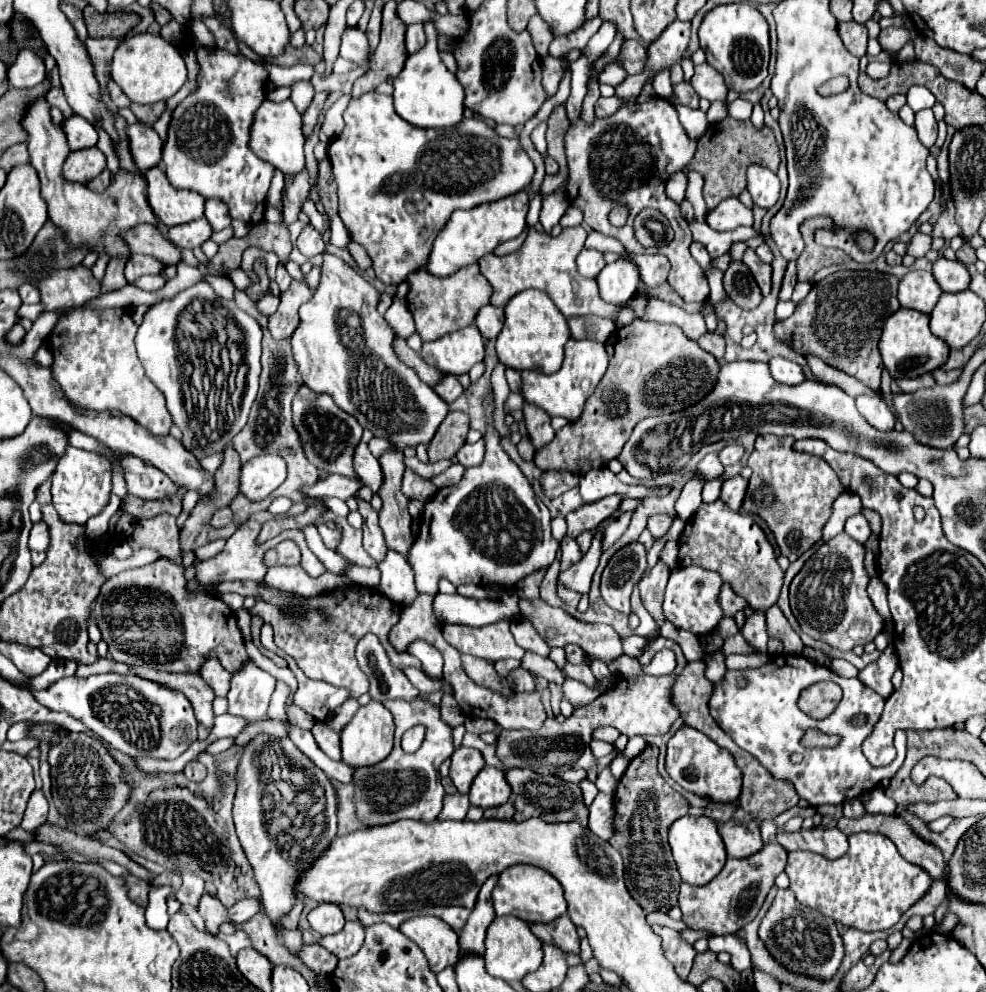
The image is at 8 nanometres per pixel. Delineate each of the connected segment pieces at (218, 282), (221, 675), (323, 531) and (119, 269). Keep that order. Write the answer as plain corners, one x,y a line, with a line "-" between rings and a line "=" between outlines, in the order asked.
204,276
204,280
206,282
210,282
212,286
214,286
214,290
216,290
216,294
218,296
222,296
222,298
228,298
228,300
234,300
234,292
236,292
236,286
234,286
234,282
230,280
230,278
212,278
212,276
=
208,658
200,668
200,676
206,680
206,684
214,690
216,696
226,696
228,694
228,690
230,690
230,672
226,672
222,668
218,658
=
324,524
318,526
318,534
322,536
324,544
326,544
328,548
332,548
332,550
334,550
334,548
338,546
338,542
340,542
340,532
338,532
338,530
332,530
332,528
324,526
=
116,256
108,262
106,268
106,276
102,280
102,292
108,292
112,288
122,288
126,286
126,278
124,278
124,266
126,266
126,256

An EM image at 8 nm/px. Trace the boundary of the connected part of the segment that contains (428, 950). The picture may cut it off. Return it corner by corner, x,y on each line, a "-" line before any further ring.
416,916
402,922
400,932
422,948
432,972
438,974
458,962
458,936
444,920

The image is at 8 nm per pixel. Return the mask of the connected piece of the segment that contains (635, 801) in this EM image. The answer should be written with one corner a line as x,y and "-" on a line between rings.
648,744
640,756
632,758
628,770
620,778
614,794
616,834
610,838
610,844
624,858
624,878
632,898
646,912
668,912
678,904
678,892
682,884
670,852
668,830
674,820
688,814
688,800
668,786
668,782
658,774
656,762
658,748
654,744

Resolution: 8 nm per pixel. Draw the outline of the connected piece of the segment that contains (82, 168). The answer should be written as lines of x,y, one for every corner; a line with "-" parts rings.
98,148
74,150
64,162
64,178
86,184
102,174
106,168
106,156

